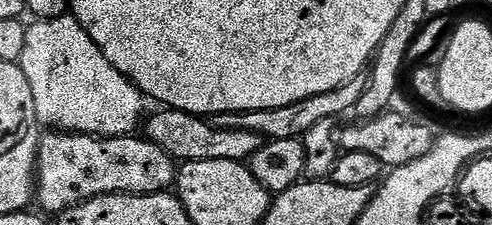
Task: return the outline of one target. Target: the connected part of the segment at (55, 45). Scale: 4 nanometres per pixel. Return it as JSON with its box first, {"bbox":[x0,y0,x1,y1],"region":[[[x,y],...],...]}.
{"bbox":[20,16,143,138],"region":[[[72,16],[31,21],[20,65],[32,88],[39,123],[51,131],[124,138],[133,135],[143,121],[142,91],[108,64],[104,52]]]}

